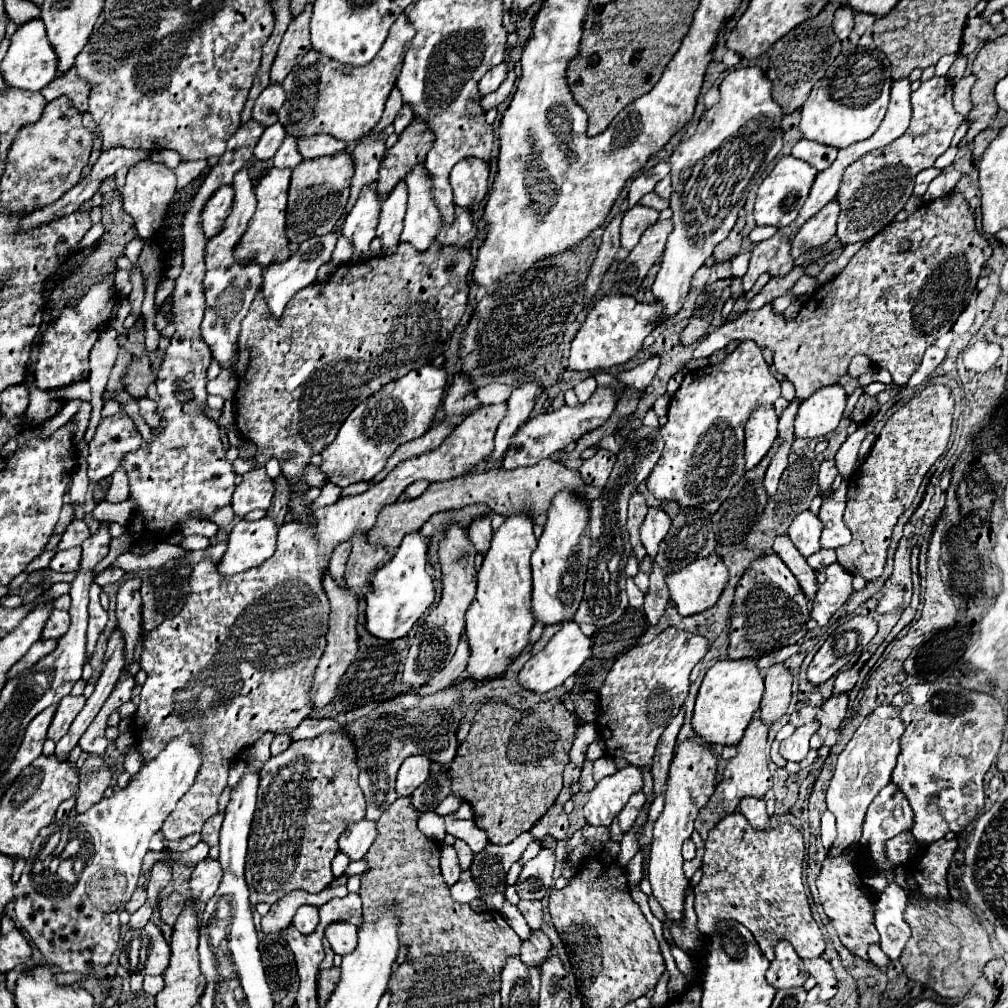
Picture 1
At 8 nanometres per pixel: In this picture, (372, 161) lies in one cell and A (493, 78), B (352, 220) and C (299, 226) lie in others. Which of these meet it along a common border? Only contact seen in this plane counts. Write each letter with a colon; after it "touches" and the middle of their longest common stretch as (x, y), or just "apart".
A: apart
B: touches (359, 196)
C: touches (351, 178)

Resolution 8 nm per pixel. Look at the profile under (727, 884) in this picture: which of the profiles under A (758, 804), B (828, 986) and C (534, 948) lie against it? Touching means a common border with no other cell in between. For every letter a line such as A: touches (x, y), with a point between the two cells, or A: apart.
A: touches (751, 824)
B: touches (812, 958)
C: apart

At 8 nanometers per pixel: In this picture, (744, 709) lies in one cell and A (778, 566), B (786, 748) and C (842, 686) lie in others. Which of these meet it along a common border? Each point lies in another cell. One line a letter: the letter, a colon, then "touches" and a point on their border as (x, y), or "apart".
A: touches (742, 657)
B: apart
C: apart

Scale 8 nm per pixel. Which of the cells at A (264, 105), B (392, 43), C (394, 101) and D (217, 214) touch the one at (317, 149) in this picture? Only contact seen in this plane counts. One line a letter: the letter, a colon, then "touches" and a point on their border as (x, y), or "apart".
A: apart
B: touches (326, 134)
C: apart
D: apart

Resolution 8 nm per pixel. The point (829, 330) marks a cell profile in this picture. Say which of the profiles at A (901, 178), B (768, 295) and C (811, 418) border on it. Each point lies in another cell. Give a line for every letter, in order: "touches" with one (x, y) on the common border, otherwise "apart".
A: touches (880, 231)
B: touches (758, 308)
C: touches (819, 388)

